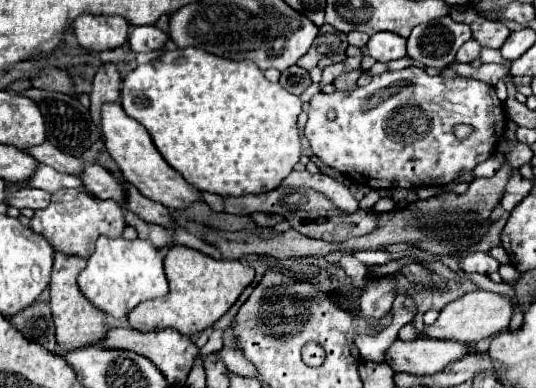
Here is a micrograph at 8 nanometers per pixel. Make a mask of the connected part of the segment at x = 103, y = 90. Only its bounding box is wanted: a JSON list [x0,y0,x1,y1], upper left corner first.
[91,64,119,122]

